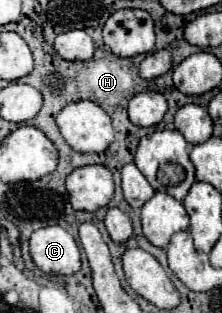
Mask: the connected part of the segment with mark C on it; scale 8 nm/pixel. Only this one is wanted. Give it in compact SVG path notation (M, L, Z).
M45 226L33 232L31 258L45 274L75 274L81 270L81 250L61 226Z

